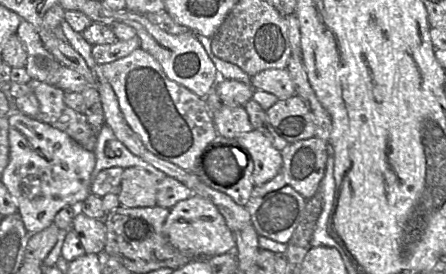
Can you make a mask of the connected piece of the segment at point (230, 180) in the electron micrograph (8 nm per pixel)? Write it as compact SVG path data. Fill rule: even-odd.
M229 146L213 148L207 154L204 150L203 156L204 170L213 182L225 188L239 182L240 166Z

